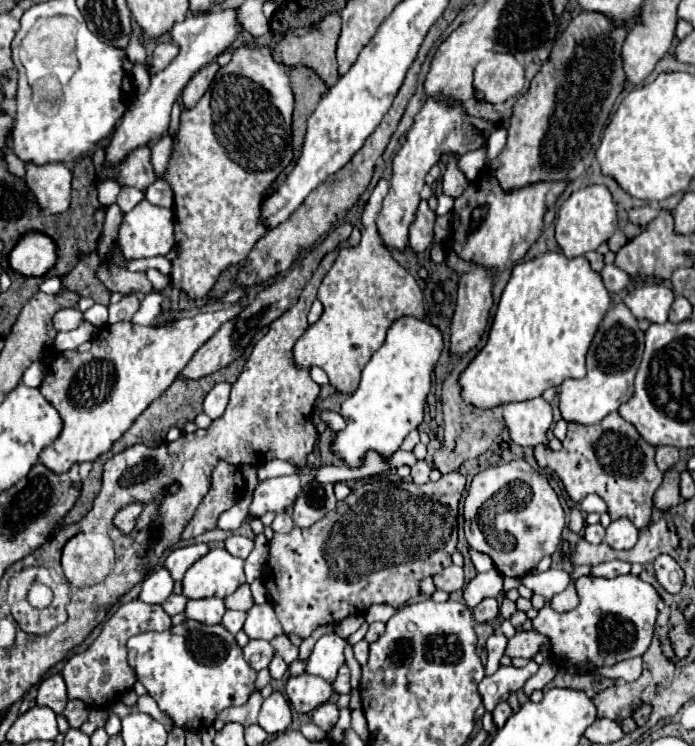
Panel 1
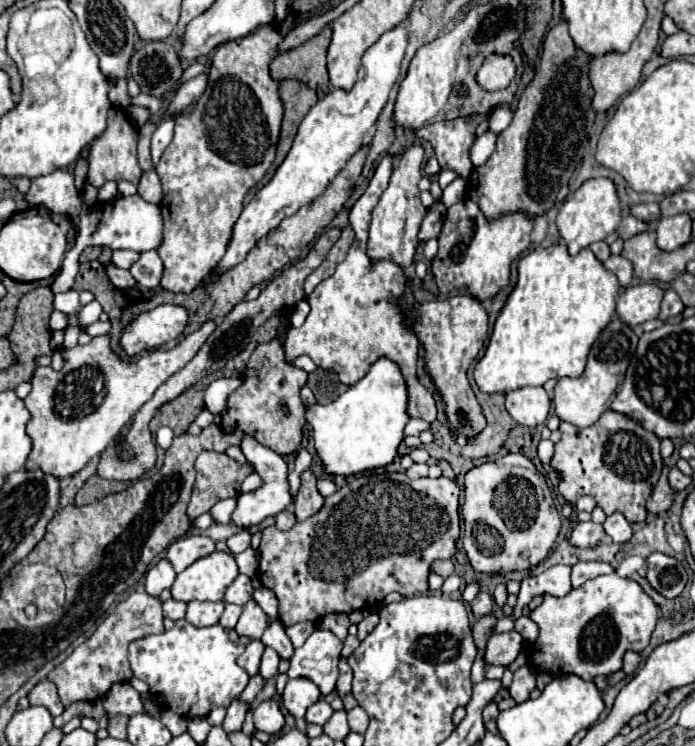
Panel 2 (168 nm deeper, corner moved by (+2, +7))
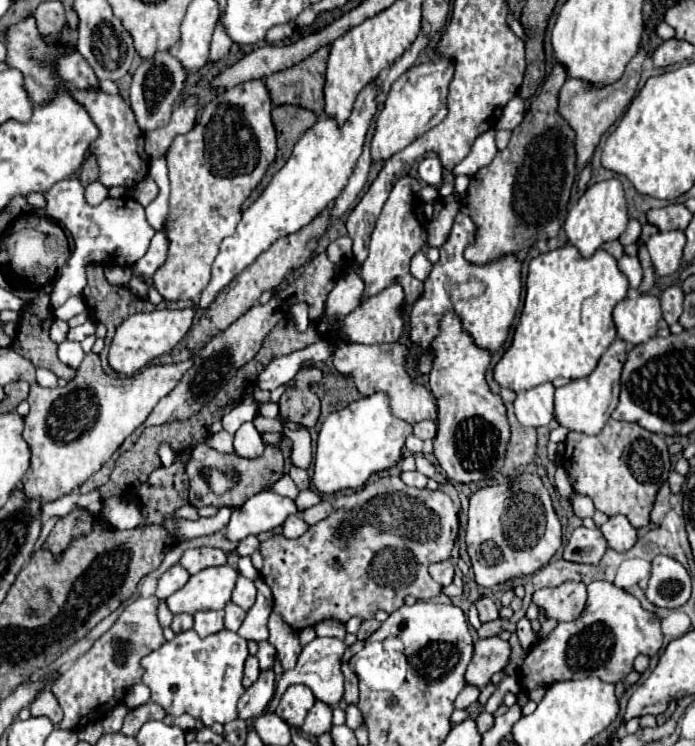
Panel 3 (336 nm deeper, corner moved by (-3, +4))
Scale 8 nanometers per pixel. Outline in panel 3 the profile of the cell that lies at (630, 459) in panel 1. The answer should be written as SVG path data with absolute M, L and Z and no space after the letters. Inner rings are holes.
M613 418L595 436L569 432L561 464L567 470L573 488L579 494L593 498L599 512L607 516L623 514L635 528L649 524L649 512L653 508L655 494L669 476L671 466L663 438L637 424L617 422Z

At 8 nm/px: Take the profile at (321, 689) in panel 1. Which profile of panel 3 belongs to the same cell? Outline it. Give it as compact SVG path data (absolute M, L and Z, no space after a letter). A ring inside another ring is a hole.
M289 686L285 690L285 694L281 696L281 702L279 702L281 718L291 726L301 728L301 724L305 722L307 712L313 704L315 704L315 696L313 696L313 692L309 692L309 688Z

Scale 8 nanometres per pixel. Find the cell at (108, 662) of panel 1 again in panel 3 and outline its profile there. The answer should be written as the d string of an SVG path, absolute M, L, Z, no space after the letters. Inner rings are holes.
M137 598L123 610L119 620L81 658L75 660L71 668L59 674L59 678L51 686L51 692L65 714L59 722L59 728L81 730L89 722L101 720L111 708L123 702L127 690L133 684L141 682L141 676L145 672L141 658L165 644L163 628L157 620L157 608L159 598Z

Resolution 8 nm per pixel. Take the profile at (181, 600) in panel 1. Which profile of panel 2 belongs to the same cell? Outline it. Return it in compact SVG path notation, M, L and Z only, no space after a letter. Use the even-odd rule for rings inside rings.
M168 599L162 603L162 609L164 609L164 617L170 617L172 621L178 621L186 615L186 603L184 601L176 601L176 599Z

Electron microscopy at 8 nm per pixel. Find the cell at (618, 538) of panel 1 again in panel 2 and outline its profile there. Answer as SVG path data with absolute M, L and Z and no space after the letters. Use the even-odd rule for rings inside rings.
M612 513L604 521L604 531L614 543L626 543L632 537L632 525L622 513Z

